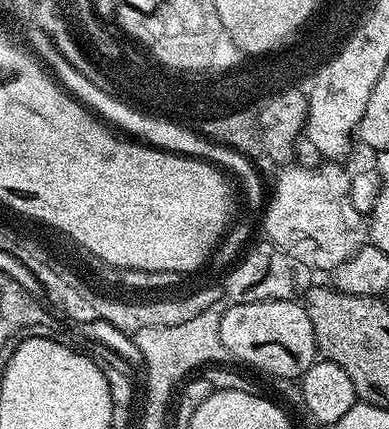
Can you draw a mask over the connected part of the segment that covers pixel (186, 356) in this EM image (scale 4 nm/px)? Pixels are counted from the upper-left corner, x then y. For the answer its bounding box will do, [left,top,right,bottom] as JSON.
[137,301,230,398]

